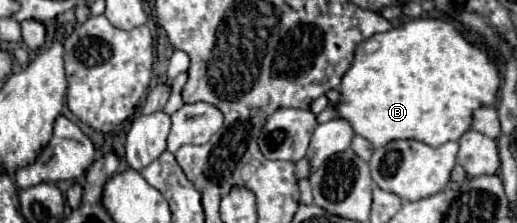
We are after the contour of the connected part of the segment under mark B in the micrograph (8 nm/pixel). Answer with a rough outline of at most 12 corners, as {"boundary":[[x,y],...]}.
{"boundary":[[450,22],[358,44],[336,112],[374,148],[442,146],[494,106]]}

